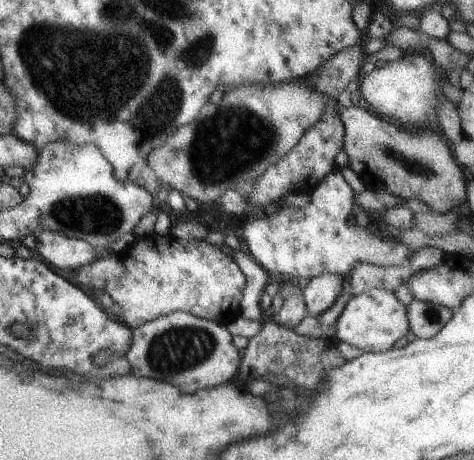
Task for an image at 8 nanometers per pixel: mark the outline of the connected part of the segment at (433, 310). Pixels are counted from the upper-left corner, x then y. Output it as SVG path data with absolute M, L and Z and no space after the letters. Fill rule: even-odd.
M418 299L406 305L410 330L420 338L430 338L438 334L448 318L452 318L453 311L451 308Z

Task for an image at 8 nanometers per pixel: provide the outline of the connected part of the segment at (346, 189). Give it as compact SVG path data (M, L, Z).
M340 169L331 172L326 178L309 193L310 204L305 208L293 208L284 206L279 212L267 218L259 218L246 222L239 228L237 237L246 242L249 255L270 274L280 274L280 277L287 278L318 278L322 274L339 274L346 276L350 274L354 264L372 263L374 266L406 266L410 262L410 256L415 250L410 250L406 244L398 240L383 238L380 232L374 227L367 229L354 226L348 222L348 216L353 209L353 190L344 180Z

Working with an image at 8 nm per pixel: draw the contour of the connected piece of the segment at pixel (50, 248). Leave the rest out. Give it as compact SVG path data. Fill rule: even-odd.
M50 230L36 232L34 238L35 249L51 267L77 272L80 267L92 264L97 259L98 250L86 241L68 238Z

